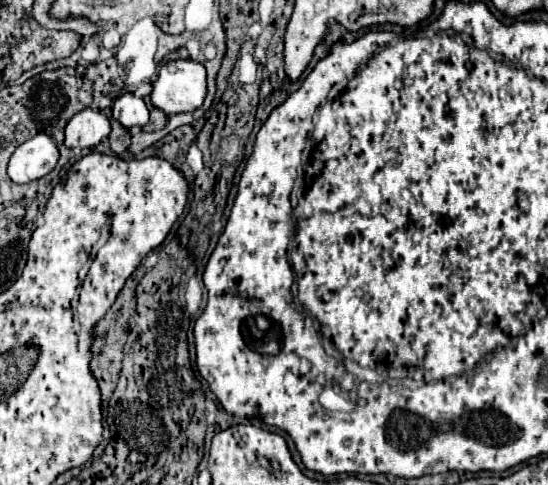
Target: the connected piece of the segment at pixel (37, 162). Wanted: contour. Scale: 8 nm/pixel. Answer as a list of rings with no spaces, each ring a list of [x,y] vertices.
[[[37,134],[23,142],[7,164],[7,174],[13,182],[25,184],[47,176],[59,160],[59,150],[55,140],[47,134]]]

